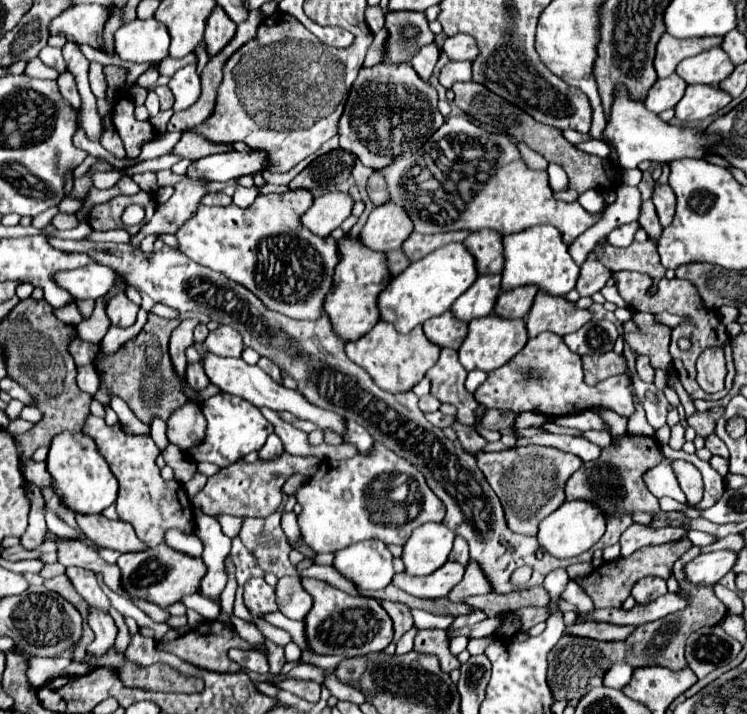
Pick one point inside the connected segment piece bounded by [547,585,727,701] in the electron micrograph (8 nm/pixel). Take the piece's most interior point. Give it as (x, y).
(576, 664)

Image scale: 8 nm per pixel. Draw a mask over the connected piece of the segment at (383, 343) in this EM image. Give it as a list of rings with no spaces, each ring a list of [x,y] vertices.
[[[379,321],[367,335],[363,335],[359,341],[347,343],[345,353],[351,361],[355,361],[359,367],[363,367],[371,379],[387,393],[407,393],[417,385],[425,373],[437,363],[439,359],[439,347],[429,343],[423,335],[423,329],[413,329],[407,333],[407,337],[399,337],[391,325]]]

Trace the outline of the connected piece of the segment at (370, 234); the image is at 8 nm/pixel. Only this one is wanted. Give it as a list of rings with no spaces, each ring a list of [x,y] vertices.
[[[387,203],[373,209],[359,233],[359,241],[371,251],[387,253],[391,249],[399,249],[409,235],[411,221],[407,221],[403,209]]]

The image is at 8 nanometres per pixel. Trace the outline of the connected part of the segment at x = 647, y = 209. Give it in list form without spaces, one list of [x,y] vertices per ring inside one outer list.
[[[651,199],[641,203],[641,211],[639,211],[639,225],[649,233],[651,239],[659,239],[659,233],[663,231],[657,213],[655,213],[655,205]]]

